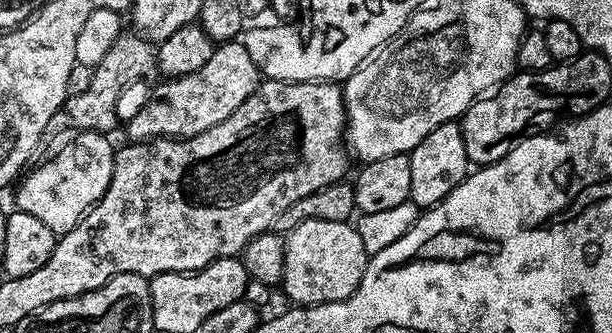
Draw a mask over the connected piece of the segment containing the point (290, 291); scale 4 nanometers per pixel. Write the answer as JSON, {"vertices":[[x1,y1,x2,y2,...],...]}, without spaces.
{"vertices":[[301,221,285,235,285,269,281,290,295,305,332,303,349,297,365,277,367,260,364,242,355,225,341,221]]}

